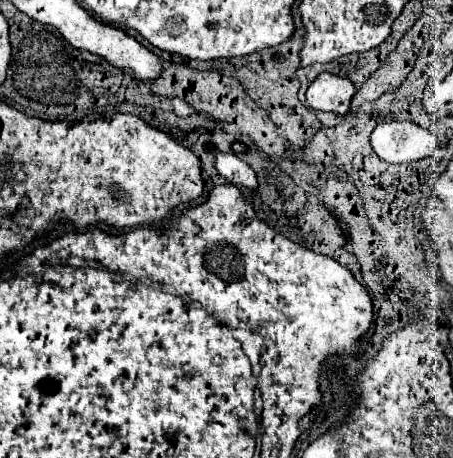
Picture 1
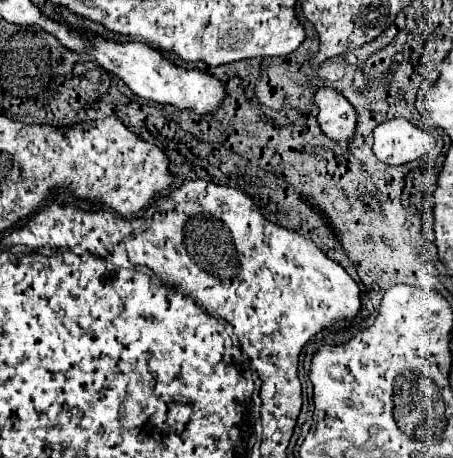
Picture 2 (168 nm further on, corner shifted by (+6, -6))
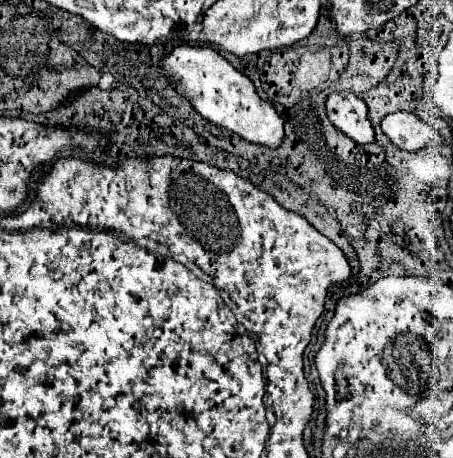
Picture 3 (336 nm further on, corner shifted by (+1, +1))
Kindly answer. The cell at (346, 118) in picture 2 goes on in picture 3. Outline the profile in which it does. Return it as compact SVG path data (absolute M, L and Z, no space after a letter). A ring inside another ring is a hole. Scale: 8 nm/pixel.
M330 93L326 99L326 113L332 125L340 133L346 133L346 137L352 137L356 143L374 141L374 129L368 121L368 107L354 93Z

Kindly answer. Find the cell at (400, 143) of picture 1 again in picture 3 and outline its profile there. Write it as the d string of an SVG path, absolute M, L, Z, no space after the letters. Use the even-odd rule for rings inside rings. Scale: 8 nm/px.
M408 111L386 115L382 131L402 151L420 151L436 137L436 131L426 121Z

